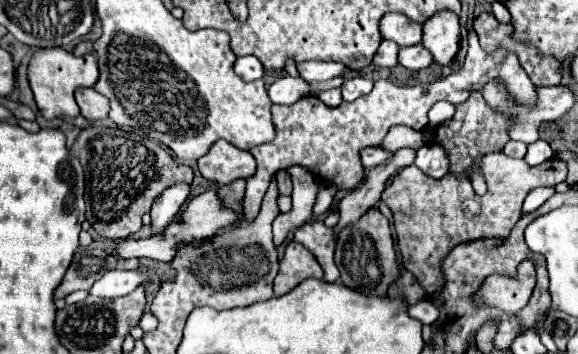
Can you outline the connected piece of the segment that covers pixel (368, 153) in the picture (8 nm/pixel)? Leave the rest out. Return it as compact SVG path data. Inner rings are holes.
M369 147L360 152L360 157L362 157L364 167L376 167L376 165L388 163L394 157L394 153L383 150L380 147Z

